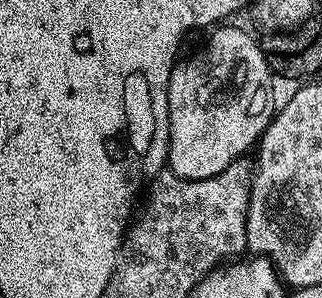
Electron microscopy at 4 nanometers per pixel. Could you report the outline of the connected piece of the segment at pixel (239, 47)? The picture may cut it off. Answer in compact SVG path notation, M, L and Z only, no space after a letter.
M220 25L211 32L212 36L204 43L201 51L193 53L189 59L181 58L173 67L170 73L170 81L168 82L168 161L167 170L173 171L178 177L183 179L205 179L206 177L214 177L218 173L222 173L222 169L226 169L226 165L230 165L236 159L247 156L257 146L258 140L264 134L264 130L270 125L274 112L278 107L278 99L272 96L272 79L274 80L274 72L268 66L268 58L264 56L263 46L248 31L243 31L240 27L228 27L229 25Z

